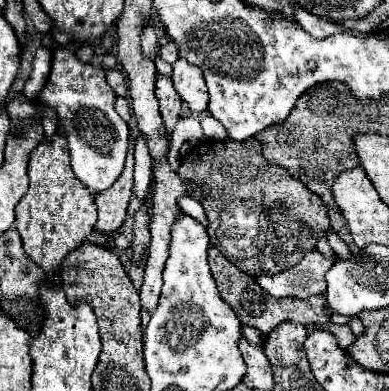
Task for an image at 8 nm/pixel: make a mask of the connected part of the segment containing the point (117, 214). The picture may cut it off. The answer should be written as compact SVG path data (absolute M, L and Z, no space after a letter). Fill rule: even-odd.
M130 142L128 148L128 158L126 158L126 168L122 176L114 182L112 188L96 196L96 208L98 208L98 222L96 222L96 232L102 236L112 238L112 234L118 232L122 222L126 220L126 208L132 198L132 186L134 186L134 142Z

